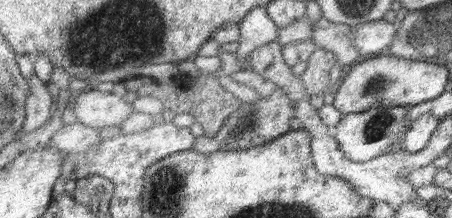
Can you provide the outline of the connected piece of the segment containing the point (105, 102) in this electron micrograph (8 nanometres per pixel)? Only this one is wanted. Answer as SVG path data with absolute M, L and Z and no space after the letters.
M87 88L74 97L74 112L82 124L106 128L122 124L128 116L132 116L134 108L121 96Z

